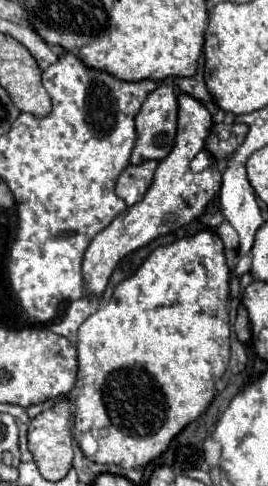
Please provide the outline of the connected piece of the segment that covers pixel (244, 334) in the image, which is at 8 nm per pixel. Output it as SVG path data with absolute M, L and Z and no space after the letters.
M242 304L238 306L238 314L236 314L234 328L236 328L236 336L238 336L242 342L248 342L248 340L250 340L250 336L252 336L250 320L248 320L248 312L244 310L244 306L242 306Z

